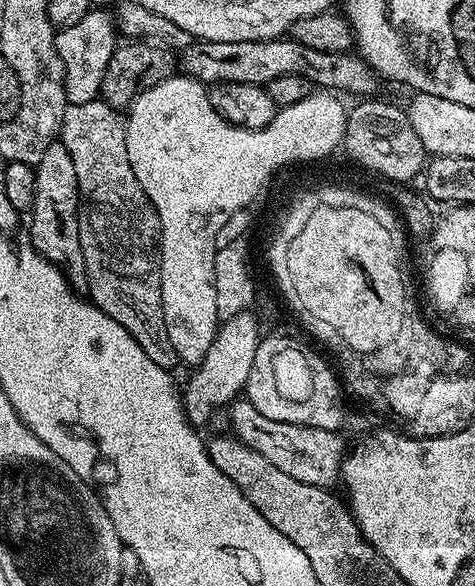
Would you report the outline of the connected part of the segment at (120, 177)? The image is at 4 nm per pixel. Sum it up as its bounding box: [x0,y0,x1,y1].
[61,99,180,370]

